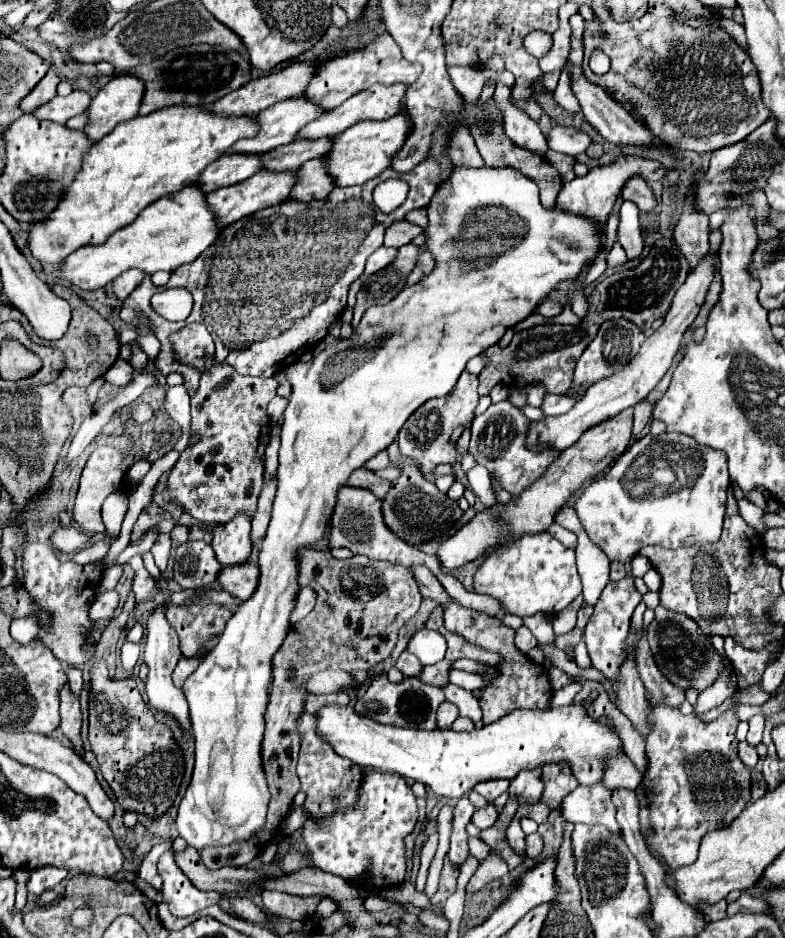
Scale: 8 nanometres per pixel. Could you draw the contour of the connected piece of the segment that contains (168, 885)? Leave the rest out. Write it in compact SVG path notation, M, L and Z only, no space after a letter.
M176 838L172 844L172 850L164 852L158 860L158 872L162 876L162 888L160 888L160 902L166 902L170 912L176 918L192 916L198 910L204 910L212 904L218 904L224 894L220 892L202 892L188 878L184 878L182 870L174 862L174 854L184 850L184 840Z

